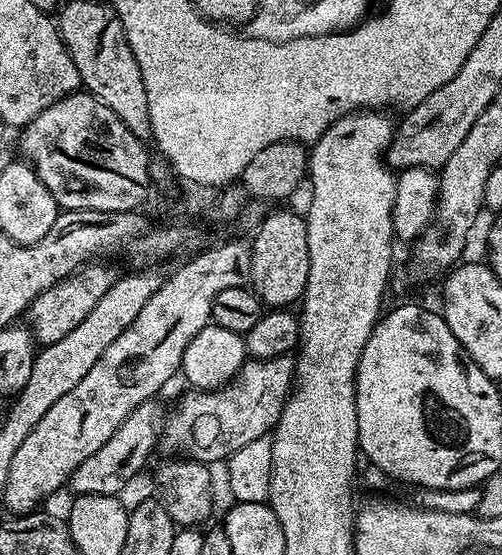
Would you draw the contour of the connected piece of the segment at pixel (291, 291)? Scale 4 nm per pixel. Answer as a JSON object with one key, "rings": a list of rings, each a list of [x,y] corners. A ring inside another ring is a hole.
{"rings":[[[278,207],[275,213],[267,212],[257,222],[258,230],[254,233],[254,241],[250,245],[250,275],[249,284],[253,292],[257,293],[258,300],[266,307],[290,307],[301,302],[302,293],[308,283],[308,231],[306,219],[301,212],[293,213],[290,209]]]}

